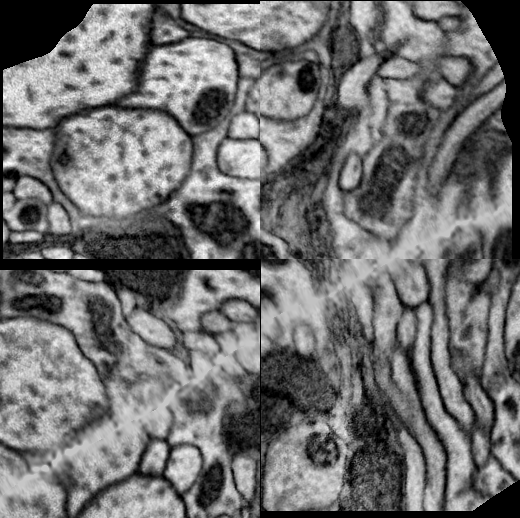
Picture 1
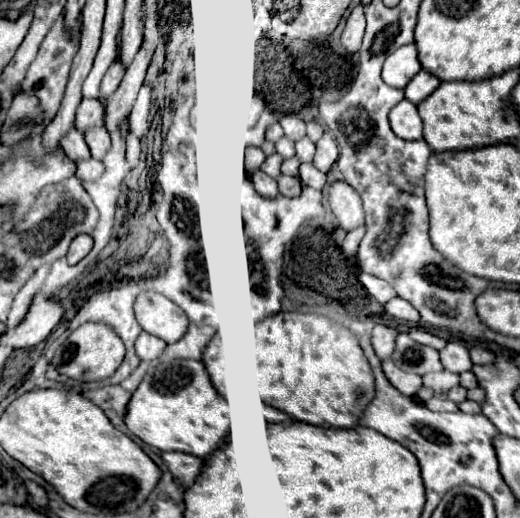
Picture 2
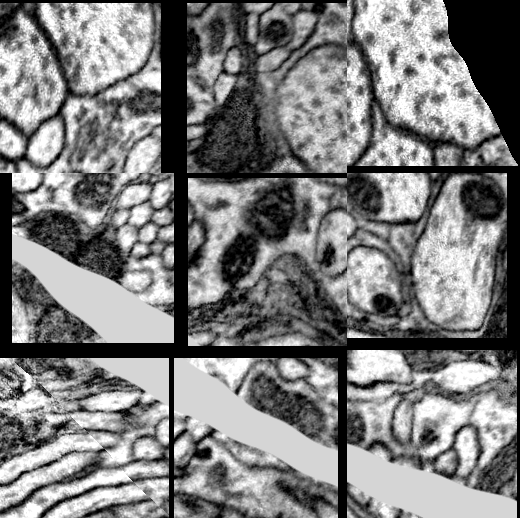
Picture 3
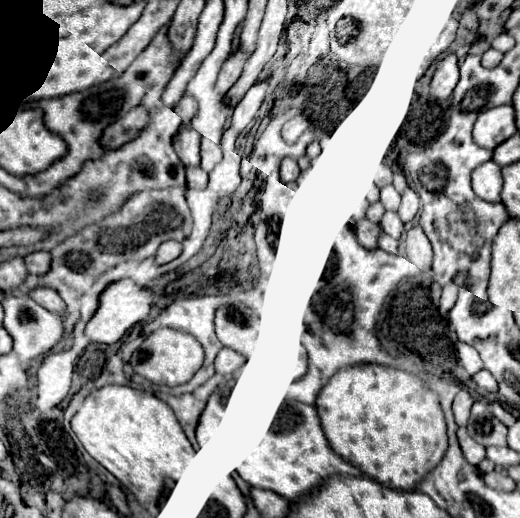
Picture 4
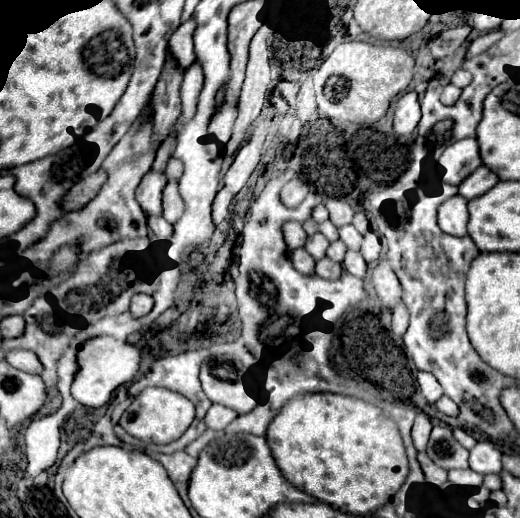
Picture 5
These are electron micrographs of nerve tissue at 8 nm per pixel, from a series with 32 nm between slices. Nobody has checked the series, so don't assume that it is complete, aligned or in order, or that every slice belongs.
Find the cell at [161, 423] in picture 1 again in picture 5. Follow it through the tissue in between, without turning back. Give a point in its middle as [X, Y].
[453, 213]

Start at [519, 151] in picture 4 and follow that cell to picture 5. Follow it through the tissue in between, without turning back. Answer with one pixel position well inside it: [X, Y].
[483, 180]

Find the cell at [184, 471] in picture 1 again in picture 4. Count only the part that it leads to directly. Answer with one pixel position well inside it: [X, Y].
[492, 128]

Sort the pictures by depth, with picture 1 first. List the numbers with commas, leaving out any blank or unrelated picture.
1, 2, 3, 4, 5

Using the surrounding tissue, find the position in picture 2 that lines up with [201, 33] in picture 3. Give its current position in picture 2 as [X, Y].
[454, 296]

